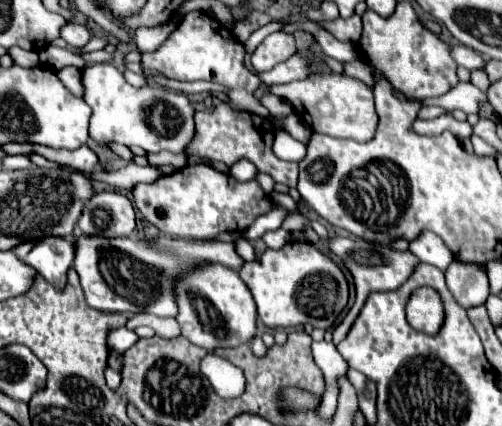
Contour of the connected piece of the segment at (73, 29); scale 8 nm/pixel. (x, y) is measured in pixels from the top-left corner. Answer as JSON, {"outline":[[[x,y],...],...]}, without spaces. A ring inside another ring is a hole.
{"outline":[[[70,22],[62,28],[62,38],[68,46],[74,46],[74,48],[84,48],[88,44],[88,40],[92,38],[90,30],[82,24],[76,24],[76,22]]]}

